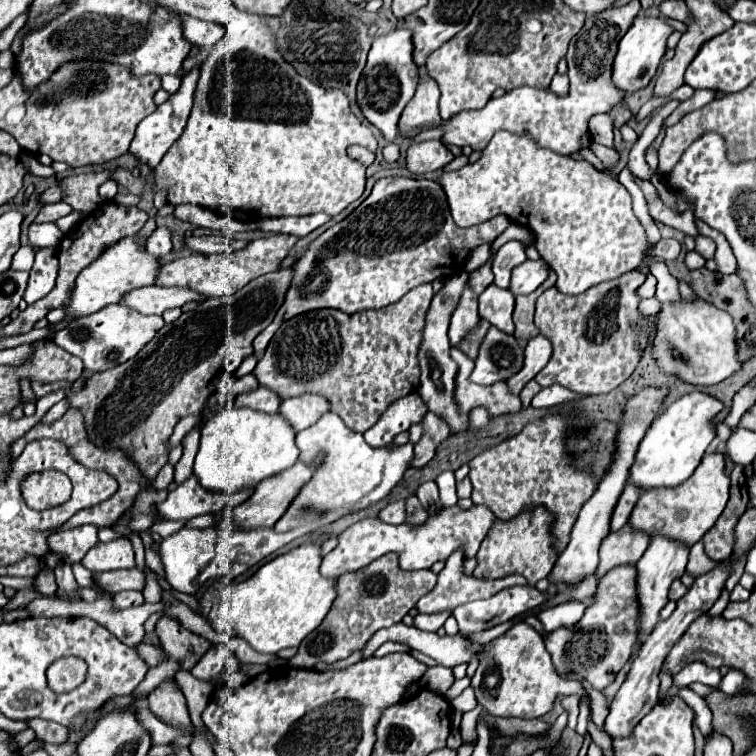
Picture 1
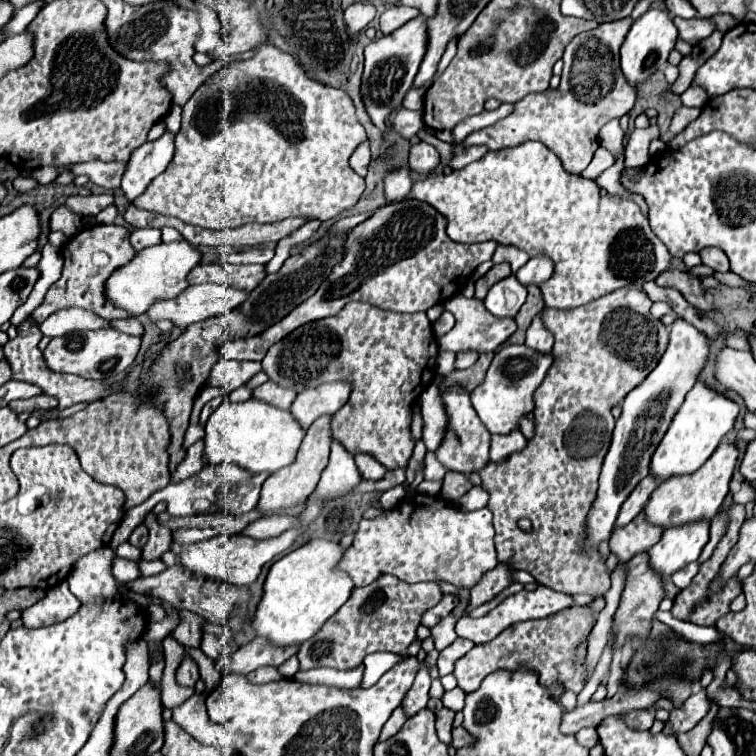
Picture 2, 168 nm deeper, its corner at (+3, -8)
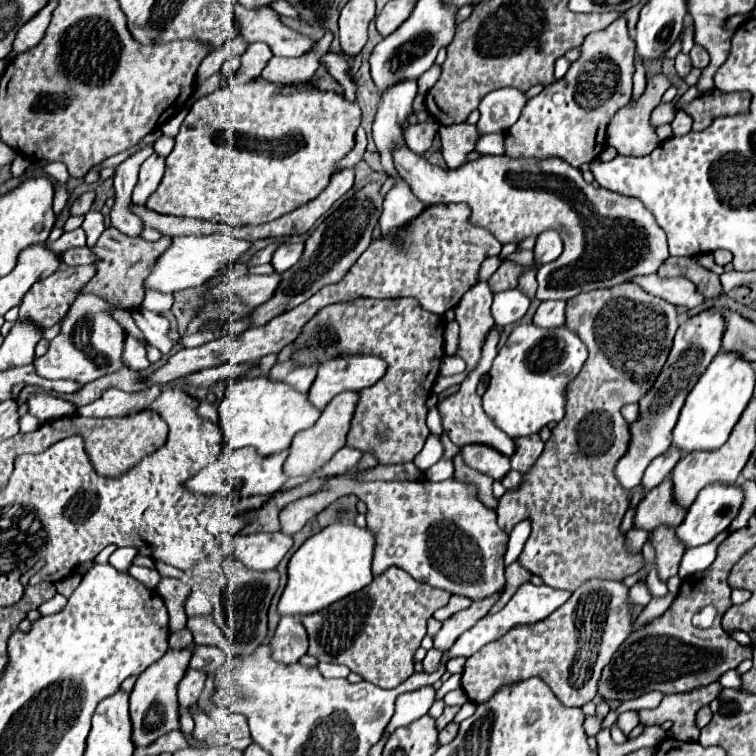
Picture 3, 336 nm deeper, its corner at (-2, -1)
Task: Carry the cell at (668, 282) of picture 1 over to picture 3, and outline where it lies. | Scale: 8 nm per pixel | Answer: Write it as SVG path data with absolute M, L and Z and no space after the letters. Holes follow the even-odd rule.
M702 311L678 327L672 351L668 355L668 361L662 367L662 373L654 381L652 389L638 403L640 415L634 423L630 423L628 451L624 457L620 457L620 461L614 467L614 475L616 475L618 483L624 487L624 491L632 493L640 485L642 473L650 465L650 461L656 459L658 455L662 455L670 447L670 443L672 443L670 433L678 421L680 409L682 409L688 393L700 379L700 375L706 371L706 367L710 365L714 355L720 351L722 333L724 333L724 319L712 311Z

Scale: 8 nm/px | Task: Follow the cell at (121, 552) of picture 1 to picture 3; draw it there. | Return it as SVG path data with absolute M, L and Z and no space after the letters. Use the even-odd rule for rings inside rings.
M132 565L132 567L130 567L130 575L132 575L136 581L140 581L142 585L150 587L152 591L156 591L156 587L158 587L158 583L160 583L160 579L162 579L156 569L138 567L138 565Z

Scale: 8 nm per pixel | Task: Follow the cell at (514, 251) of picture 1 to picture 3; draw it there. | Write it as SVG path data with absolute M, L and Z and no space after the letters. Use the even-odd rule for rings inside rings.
M506 289L506 291L494 293L492 317L498 327L504 327L522 319L528 307L530 307L530 299L520 289Z

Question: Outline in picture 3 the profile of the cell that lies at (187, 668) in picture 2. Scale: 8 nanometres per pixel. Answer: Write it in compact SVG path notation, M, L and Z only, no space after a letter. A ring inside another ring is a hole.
M188 667L184 679L178 683L178 703L184 707L190 707L192 703L196 703L204 689L204 681L206 681L204 671L196 671Z

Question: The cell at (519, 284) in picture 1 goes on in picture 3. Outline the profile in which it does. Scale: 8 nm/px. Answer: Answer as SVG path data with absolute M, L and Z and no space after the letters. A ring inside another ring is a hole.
M544 231L536 239L534 247L534 261L538 265L546 265L550 261L556 261L562 253L562 239L554 231Z

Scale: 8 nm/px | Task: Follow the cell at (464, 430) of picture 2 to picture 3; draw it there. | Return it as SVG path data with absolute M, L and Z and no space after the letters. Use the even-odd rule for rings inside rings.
M484 443L464 445L460 449L460 455L468 467L490 475L496 481L500 481L510 471L510 459L504 453L496 451L494 447L484 445Z

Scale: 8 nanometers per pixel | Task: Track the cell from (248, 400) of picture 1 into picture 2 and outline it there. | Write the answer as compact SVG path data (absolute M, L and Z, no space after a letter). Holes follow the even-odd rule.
M267 380L265 384L261 384L261 386L257 386L253 390L253 396L259 398L259 400L263 400L263 402L269 402L269 404L273 404L277 408L289 410L289 406L293 404L293 400L295 400L297 394L295 394L295 390L287 390L287 388L275 386L275 382Z

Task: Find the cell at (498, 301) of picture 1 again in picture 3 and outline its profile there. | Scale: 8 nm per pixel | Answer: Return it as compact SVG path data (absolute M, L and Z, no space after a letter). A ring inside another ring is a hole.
M492 327L492 329L488 331L488 335L484 337L482 357L480 357L476 369L472 369L472 371L466 375L466 379L464 379L464 383L460 385L458 393L454 393L454 395L450 395L450 397L446 397L446 399L442 399L442 401L438 403L438 411L440 411L440 417L442 417L442 429L444 429L444 433L450 437L450 441L452 441L454 445L464 447L464 445L468 445L468 443L486 443L486 445L490 445L490 447L494 447L494 449L498 449L498 451L502 451L504 455L510 457L510 455L514 453L514 441L512 441L508 435L504 435L504 433L484 415L482 399L476 395L476 385L478 385L480 377L490 371L492 359L494 359L496 353L498 353L498 351L496 351L498 339L500 339L500 329Z

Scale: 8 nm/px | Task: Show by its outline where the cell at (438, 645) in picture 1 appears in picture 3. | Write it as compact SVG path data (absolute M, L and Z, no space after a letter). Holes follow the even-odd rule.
M592 579L576 589L550 617L532 625L512 627L508 635L488 643L480 653L468 657L462 677L462 689L468 699L472 703L482 703L496 691L496 687L538 675L564 705L582 707L596 695L602 669L632 633L632 617L626 597L628 589L620 581Z

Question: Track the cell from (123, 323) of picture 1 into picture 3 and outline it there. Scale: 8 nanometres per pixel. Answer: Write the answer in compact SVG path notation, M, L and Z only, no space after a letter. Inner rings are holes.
M78 295L68 311L68 317L62 323L60 335L50 341L48 353L34 359L38 375L46 379L72 379L84 385L108 373L120 371L124 367L122 353L126 333L106 313L106 309L110 309L110 305L102 299L96 299L96 295Z

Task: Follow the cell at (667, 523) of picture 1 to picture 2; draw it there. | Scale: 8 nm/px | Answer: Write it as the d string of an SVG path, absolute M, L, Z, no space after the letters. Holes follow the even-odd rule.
M723 442L715 450L715 454L687 478L667 478L667 482L661 482L645 506L647 520L651 524L671 528L671 526L689 524L703 518L713 518L721 508L725 496L729 494L729 482L731 482L737 458L739 458L737 446L733 442Z

